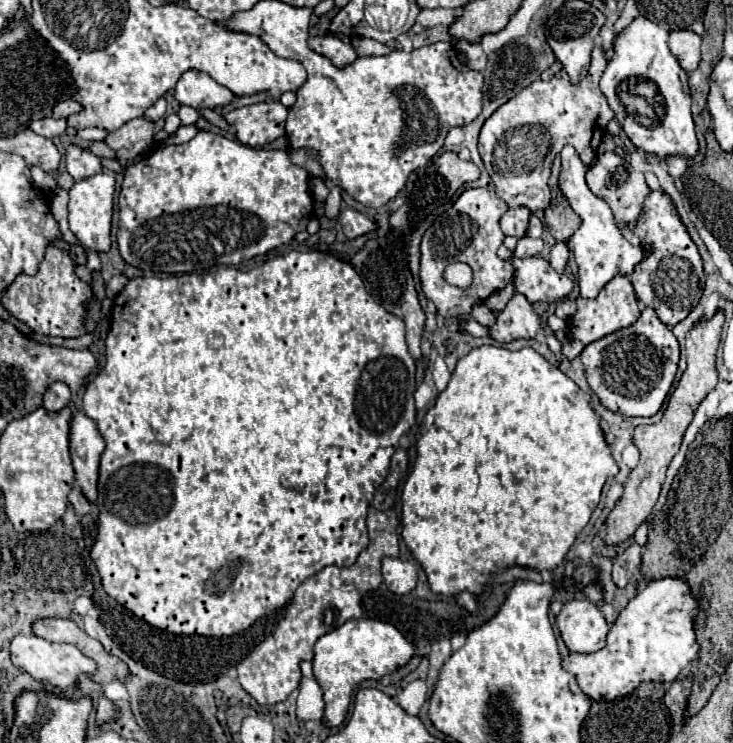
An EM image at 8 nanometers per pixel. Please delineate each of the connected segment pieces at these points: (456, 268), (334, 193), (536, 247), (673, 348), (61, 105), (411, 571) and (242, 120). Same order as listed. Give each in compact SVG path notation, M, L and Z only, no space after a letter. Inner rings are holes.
M454 262L446 268L444 272L444 280L452 286L458 286L458 288L468 288L472 284L472 270L470 266L462 264L462 262Z
M334 186L326 198L326 216L328 218L336 218L342 206L342 188Z
M526 236L526 238L518 240L516 248L512 250L512 256L514 256L514 258L530 258L530 256L536 256L536 254L540 254L542 246L544 246L544 242L542 242L540 238L536 240L536 238Z
M644 308L638 322L634 322L632 326L622 328L614 334L608 334L606 338L600 338L598 342L592 342L580 354L580 360L588 376L588 384L592 392L600 398L600 404L622 416L654 416L660 410L676 378L678 358L680 358L680 348L678 348L676 336L666 324L658 320L652 308Z
M60 100L60 102L52 108L52 116L54 116L54 118L68 118L70 114L76 114L78 110L82 110L82 108L78 106L78 102L74 102L74 100Z
M382 558L382 576L384 576L384 584L394 594L408 594L416 586L418 568L408 560Z
M276 100L242 106L228 112L224 118L236 128L236 136L248 146L266 146L276 138L284 136L288 108Z

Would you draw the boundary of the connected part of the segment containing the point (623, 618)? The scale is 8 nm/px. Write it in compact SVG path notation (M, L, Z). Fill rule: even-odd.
M680 576L650 580L614 622L606 648L592 654L570 654L562 668L578 678L578 686L592 700L614 700L630 694L644 680L672 682L698 656L694 616L698 614L698 596Z

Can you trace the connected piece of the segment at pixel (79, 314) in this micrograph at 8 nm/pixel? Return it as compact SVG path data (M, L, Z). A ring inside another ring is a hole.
M54 244L46 246L46 254L38 272L34 276L18 274L18 278L4 290L2 306L20 322L24 322L32 332L46 336L62 336L62 338L78 338L86 334L86 302L92 298L90 284L82 282L72 266L72 258L68 250L60 250Z

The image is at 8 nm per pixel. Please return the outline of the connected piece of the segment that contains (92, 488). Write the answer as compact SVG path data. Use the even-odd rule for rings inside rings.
M76 412L70 428L70 454L76 470L76 484L82 494L96 504L98 498L98 464L104 452L104 440L98 434L94 420L86 418L86 414Z

